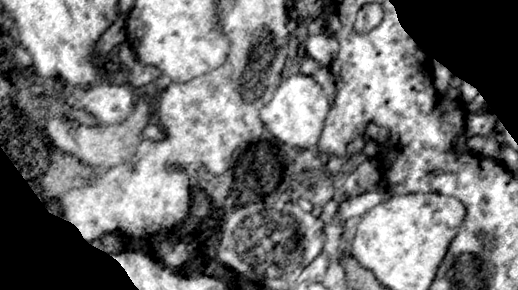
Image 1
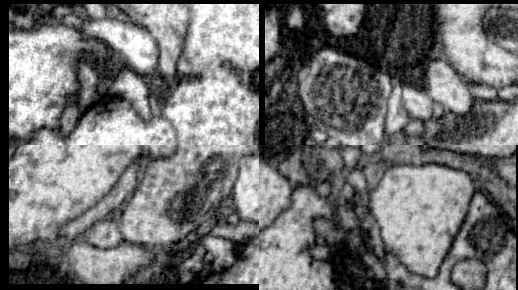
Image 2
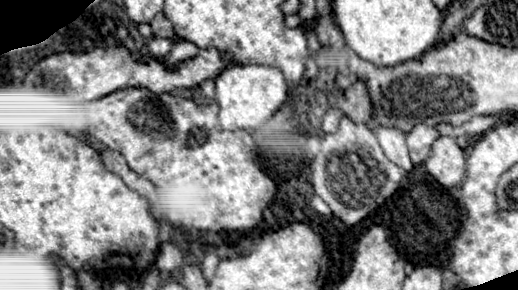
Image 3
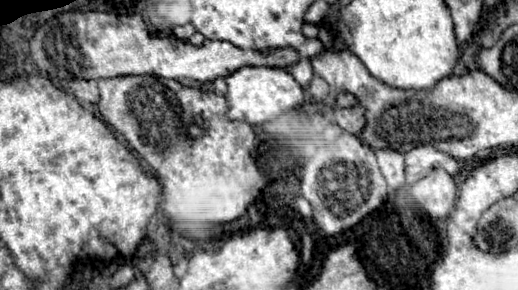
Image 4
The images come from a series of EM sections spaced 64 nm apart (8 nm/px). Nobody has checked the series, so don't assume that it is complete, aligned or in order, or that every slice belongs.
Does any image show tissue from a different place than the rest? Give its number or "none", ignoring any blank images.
none

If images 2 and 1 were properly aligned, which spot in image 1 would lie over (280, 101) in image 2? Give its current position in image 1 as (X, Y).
(231, 186)

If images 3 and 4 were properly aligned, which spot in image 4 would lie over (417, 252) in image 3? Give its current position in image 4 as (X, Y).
(396, 274)

